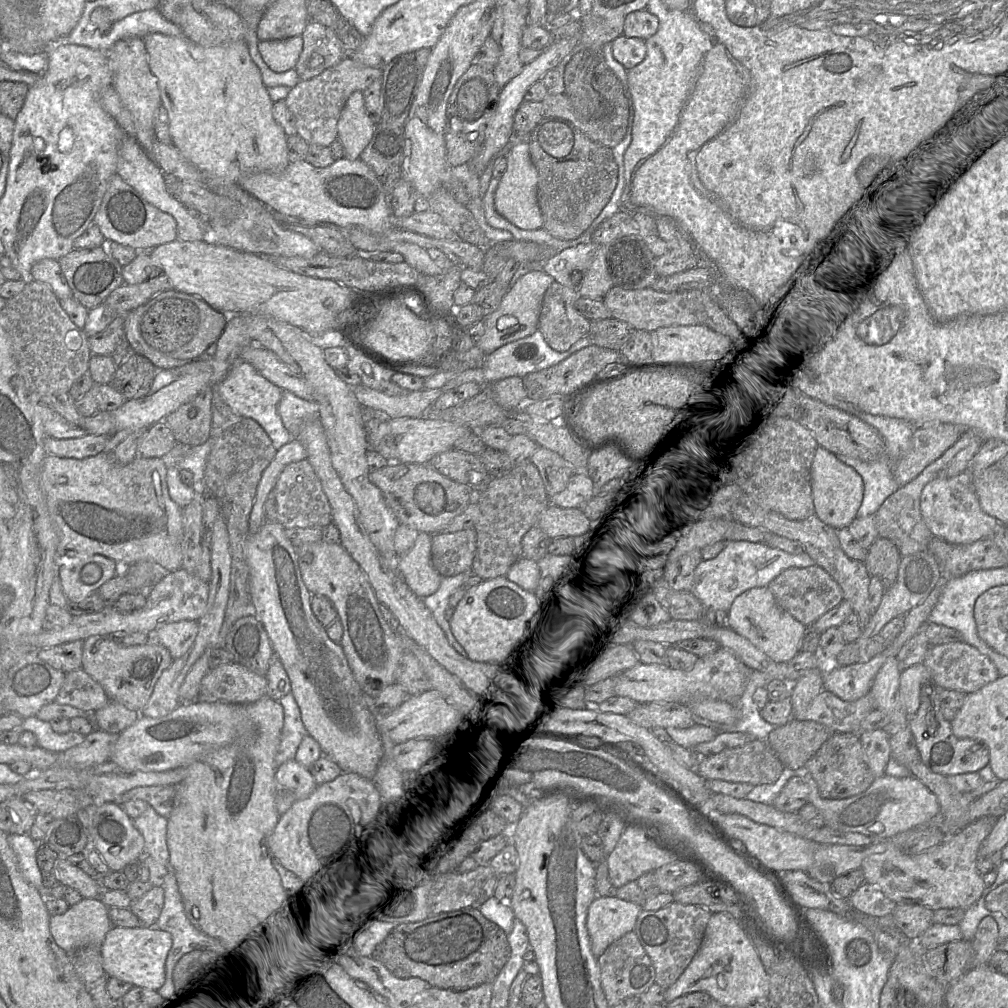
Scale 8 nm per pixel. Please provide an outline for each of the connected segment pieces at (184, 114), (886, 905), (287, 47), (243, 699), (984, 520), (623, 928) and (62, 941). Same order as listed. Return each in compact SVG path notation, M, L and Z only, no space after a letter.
M150 33L144 38L145 48L148 54L148 63L151 72L158 81L161 106L167 112L169 119L169 133L171 144L178 149L181 155L196 166L204 174L212 174L226 182L237 184L240 176L248 172L282 172L289 164L287 156L287 135L284 129L274 120L272 115L273 101L268 94L268 88L264 85L261 73L257 65L251 59L248 46L243 40L238 40L227 45L204 47L189 39L164 35L161 33Z
M867 882L853 893L848 901L856 911L875 918L892 916L897 906L879 888Z
M302 36L283 40L259 41L258 51L266 65L274 72L294 69L303 48Z
M234 661L210 668L200 682L199 699L207 702L249 704L266 696L267 681Z
M970 471L929 482L921 493L920 510L933 536L953 545L967 545L980 539L991 538L1001 524L982 510Z
M596 897L588 909L587 930L597 959L614 941L633 932L642 910L642 906L617 897Z
M83 898L66 913L50 917L55 942L69 954L88 946L101 948L112 927L108 907L100 899Z

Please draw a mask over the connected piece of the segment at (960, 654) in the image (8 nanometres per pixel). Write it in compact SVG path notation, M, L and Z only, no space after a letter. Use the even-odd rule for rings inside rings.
M964 641L933 645L927 651L923 664L938 688L971 694L997 680L1000 675L995 664L979 650Z

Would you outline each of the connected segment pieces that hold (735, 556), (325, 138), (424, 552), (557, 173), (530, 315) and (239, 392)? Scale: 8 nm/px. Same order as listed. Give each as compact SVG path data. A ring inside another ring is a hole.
M727 541L727 546L721 553L711 560L702 561L697 566L692 593L701 601L705 609L728 612L734 600L744 592L752 588L768 588L783 572L813 565L816 564L806 553L791 555L765 544Z
M344 56L336 65L325 69L319 75L308 80L300 80L292 87L285 98L285 104L293 116L296 134L301 136L309 145L330 146L337 138L337 123L343 107L349 96L355 91L364 91L372 82L381 79L382 69L365 66L352 56Z
M419 532L413 547L399 556L398 574L421 599L438 589L442 577L431 561L431 539L432 535Z
M543 118L528 135L530 159L537 170L537 200L544 225L555 238L574 240L581 236L611 200L618 183L618 165L612 149L591 140L563 118Z
M529 271L509 286L499 307L485 318L485 333L476 345L489 355L505 344L536 332L544 294L554 281L554 278L544 271Z
M237 361L218 386L212 387L213 394L217 390L234 414L255 420L266 432L276 450L292 440L293 436L285 428L277 412L283 390L260 375L250 363Z

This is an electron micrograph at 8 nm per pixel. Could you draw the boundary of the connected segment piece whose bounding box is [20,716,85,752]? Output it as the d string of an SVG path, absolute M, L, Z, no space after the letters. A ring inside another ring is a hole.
M36 716L24 718L20 727L35 734L39 747L53 752L64 752L79 745L85 738L84 735L73 731L58 734L52 730L49 722L42 721Z

